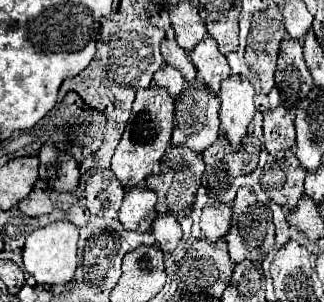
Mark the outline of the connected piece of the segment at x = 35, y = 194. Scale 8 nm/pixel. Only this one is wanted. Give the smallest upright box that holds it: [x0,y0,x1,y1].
[19,188,53,216]

